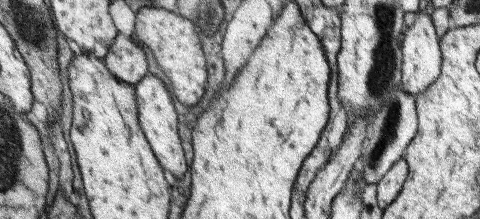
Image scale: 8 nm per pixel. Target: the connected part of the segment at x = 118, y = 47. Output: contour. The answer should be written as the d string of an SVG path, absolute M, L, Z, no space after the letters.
M120 33L117 42L105 58L108 67L124 83L139 85L150 74L150 59L146 49L126 34Z

